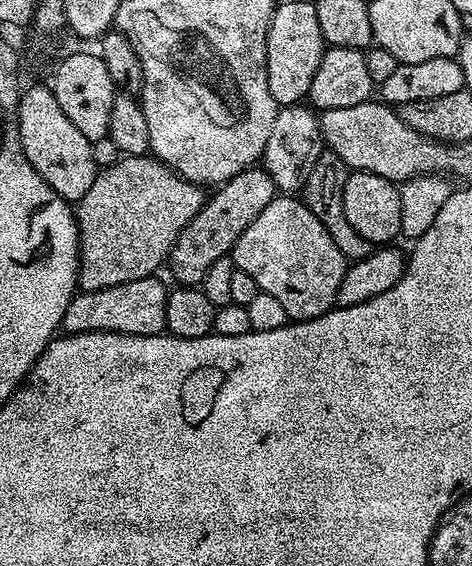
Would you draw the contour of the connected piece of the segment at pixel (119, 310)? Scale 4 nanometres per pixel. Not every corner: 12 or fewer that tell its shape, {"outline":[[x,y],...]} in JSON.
{"outline":[[156,275],[78,291],[66,333],[160,336],[167,298]]}

